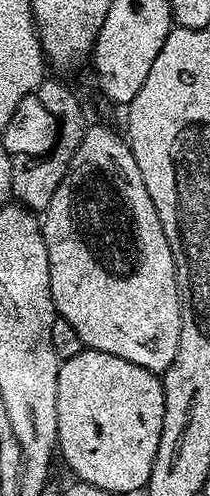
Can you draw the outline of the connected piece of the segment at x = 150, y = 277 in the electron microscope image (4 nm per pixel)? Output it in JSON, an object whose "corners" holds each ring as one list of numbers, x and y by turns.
{"corners":[[98,124,87,127,84,138,60,182,56,186,56,194,52,194,50,205,44,209,42,237,48,246,48,270,52,286,52,302,54,311,61,319,66,320,80,334,83,345,95,348,104,354,116,354,116,358,124,358,149,372,164,374,168,366,176,358,176,350,180,346,180,330,182,329,182,296,178,292,178,275,172,258,172,250,168,246,168,238,164,234,164,226,156,214,156,206,152,206,152,198,148,198,148,190,144,186,144,178,140,178,140,166,136,166,136,158,132,154,129,143,121,135,118,136,110,128]]}

